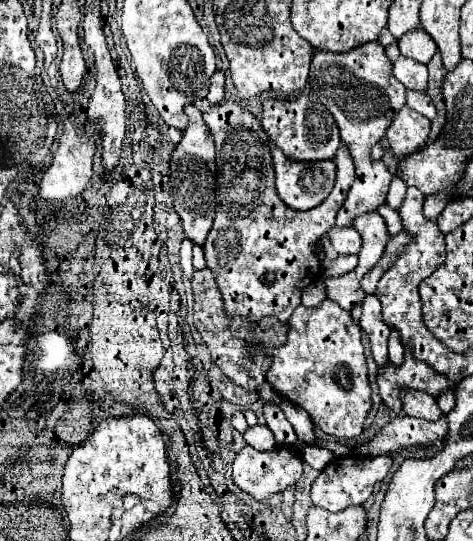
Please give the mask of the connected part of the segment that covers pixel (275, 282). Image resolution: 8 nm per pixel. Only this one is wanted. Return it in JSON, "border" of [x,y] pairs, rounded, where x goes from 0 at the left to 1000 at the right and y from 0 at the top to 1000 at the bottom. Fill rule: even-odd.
{"border":[[[474,185],[469,192],[444,196],[444,203],[431,207],[431,226],[440,229],[452,266],[457,266],[457,311],[461,311],[457,403],[431,455],[436,492],[457,506],[457,521],[461,521],[461,532],[469,536],[482,584],[520,584],[529,591],[584,584],[588,591],[605,595],[613,580],[622,577],[622,569],[634,566],[634,540],[643,536],[643,529],[681,514],[681,484],[664,470],[660,455],[706,418],[710,392],[719,388],[740,351],[740,340],[748,333],[744,292],[732,270],[723,266],[706,292],[715,303],[715,322],[710,322],[710,344],[702,359],[677,381],[647,392],[630,392],[630,388],[605,384],[605,377],[596,377],[584,355],[567,248],[558,244],[554,229],[545,226],[537,211],[529,211],[520,200],[512,200],[495,185]]]}

